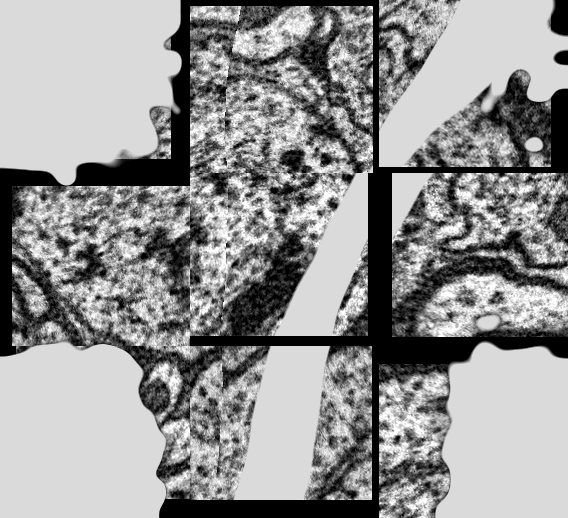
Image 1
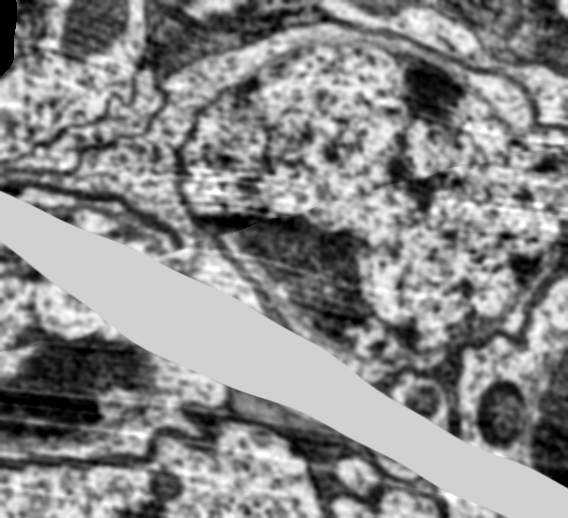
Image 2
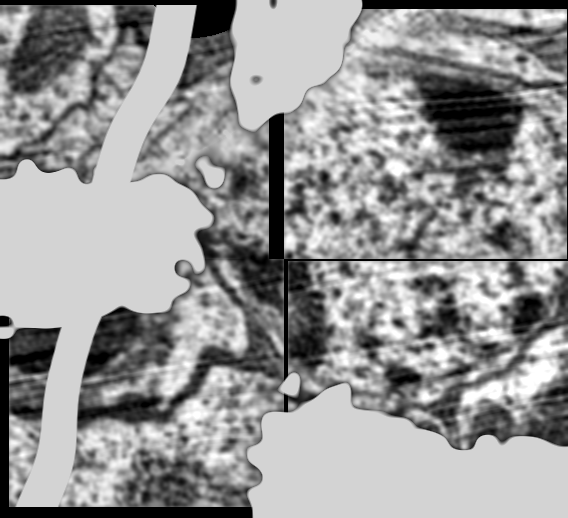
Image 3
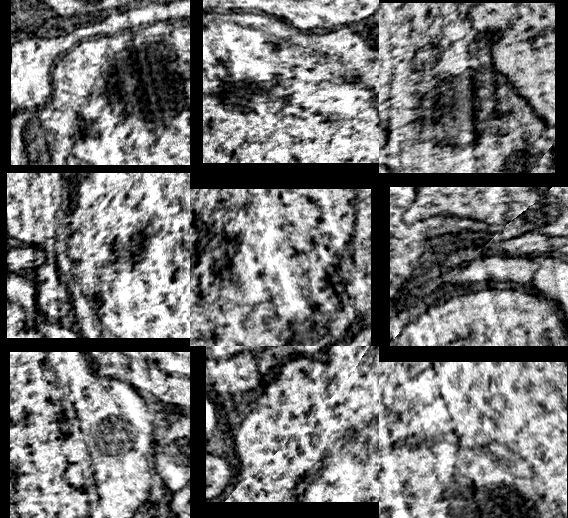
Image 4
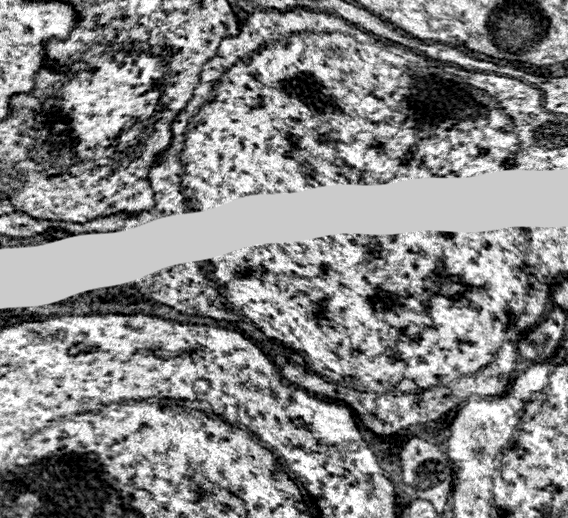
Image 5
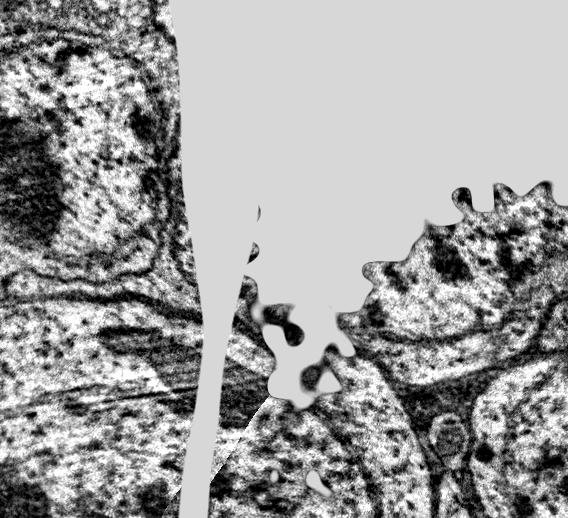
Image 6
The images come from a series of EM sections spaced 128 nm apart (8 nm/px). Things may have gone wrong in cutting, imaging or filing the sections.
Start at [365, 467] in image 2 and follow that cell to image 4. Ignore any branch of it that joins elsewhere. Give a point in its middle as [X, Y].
[210, 473]

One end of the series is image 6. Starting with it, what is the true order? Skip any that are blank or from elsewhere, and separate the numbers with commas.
6, 5, 4, 1, 3, 2

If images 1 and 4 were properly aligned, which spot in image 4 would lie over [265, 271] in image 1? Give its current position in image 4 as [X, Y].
[305, 285]

